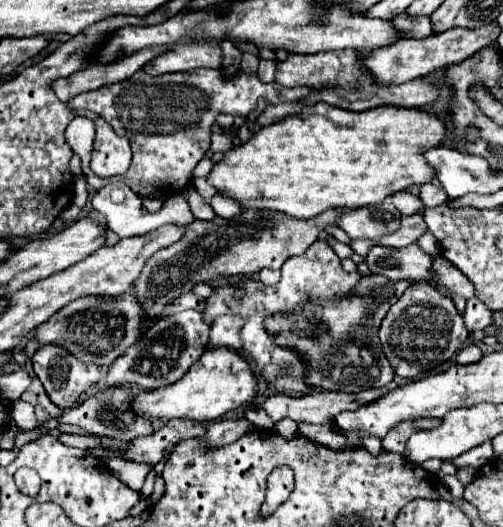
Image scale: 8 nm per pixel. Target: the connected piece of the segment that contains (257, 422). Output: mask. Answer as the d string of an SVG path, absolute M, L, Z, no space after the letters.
M248 408L245 412L245 417L259 429L270 430L274 425L270 417L259 408Z

